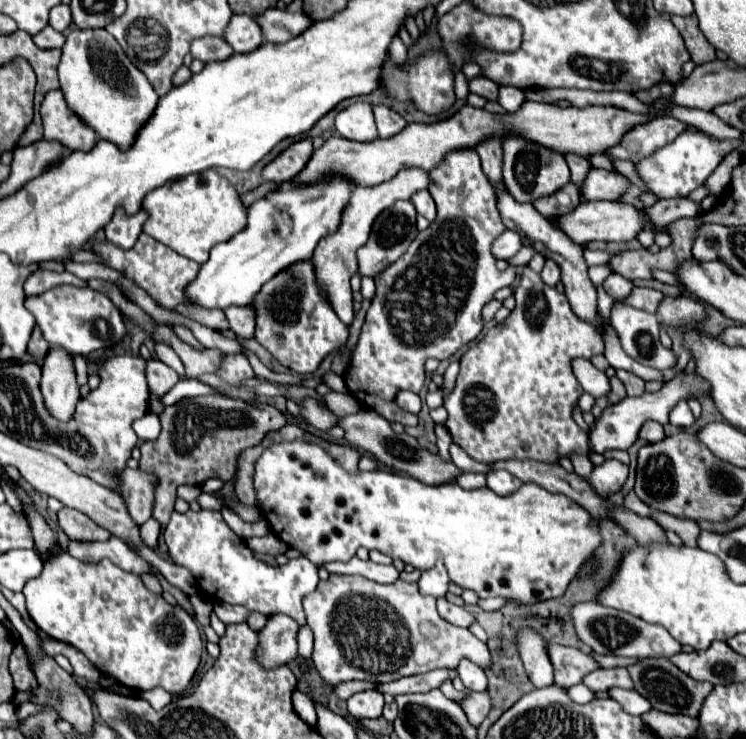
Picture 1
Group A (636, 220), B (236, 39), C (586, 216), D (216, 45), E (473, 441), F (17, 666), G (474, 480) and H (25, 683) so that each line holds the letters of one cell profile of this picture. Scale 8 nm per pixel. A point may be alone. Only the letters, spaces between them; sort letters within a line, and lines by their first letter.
A C
B
D
E
F H
G

